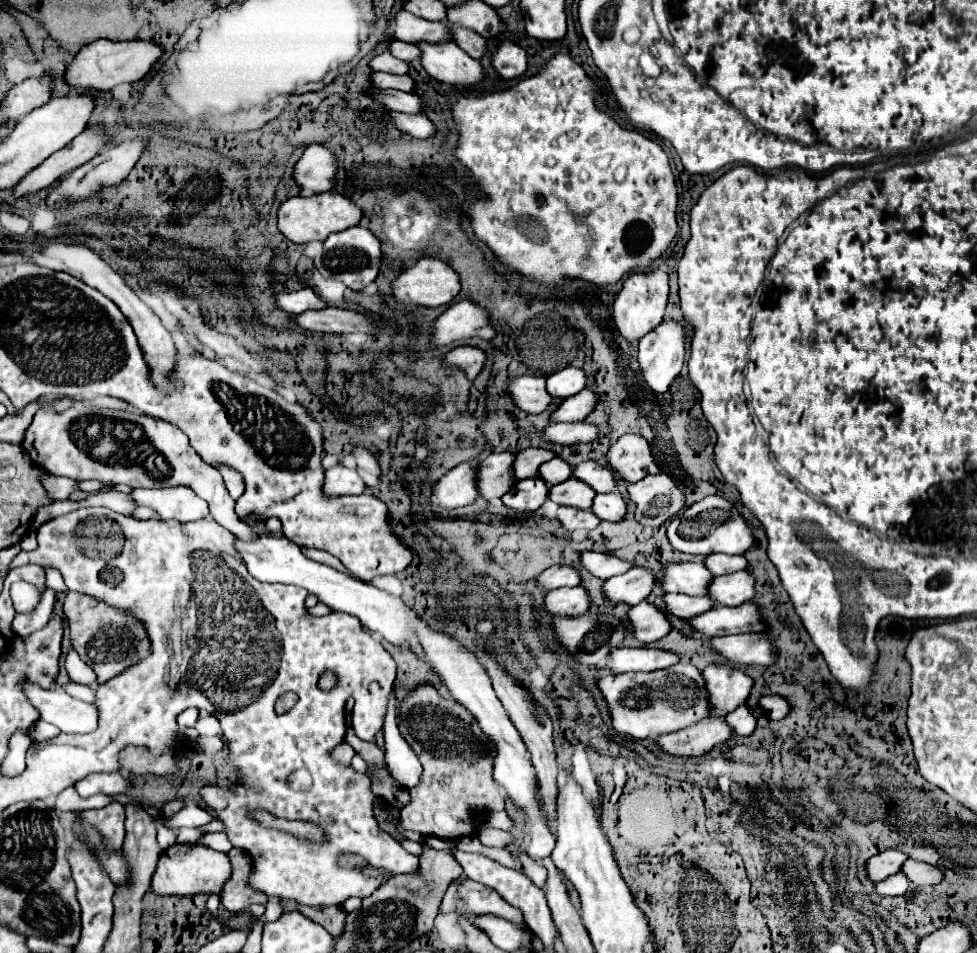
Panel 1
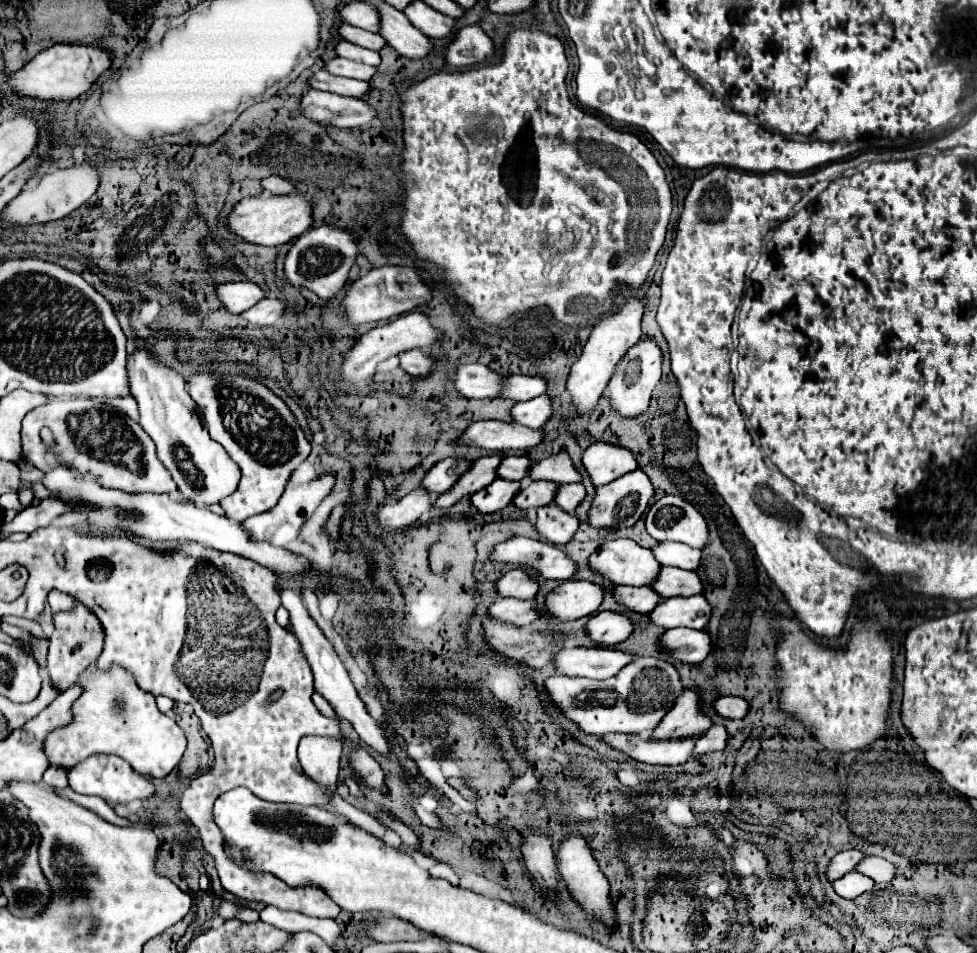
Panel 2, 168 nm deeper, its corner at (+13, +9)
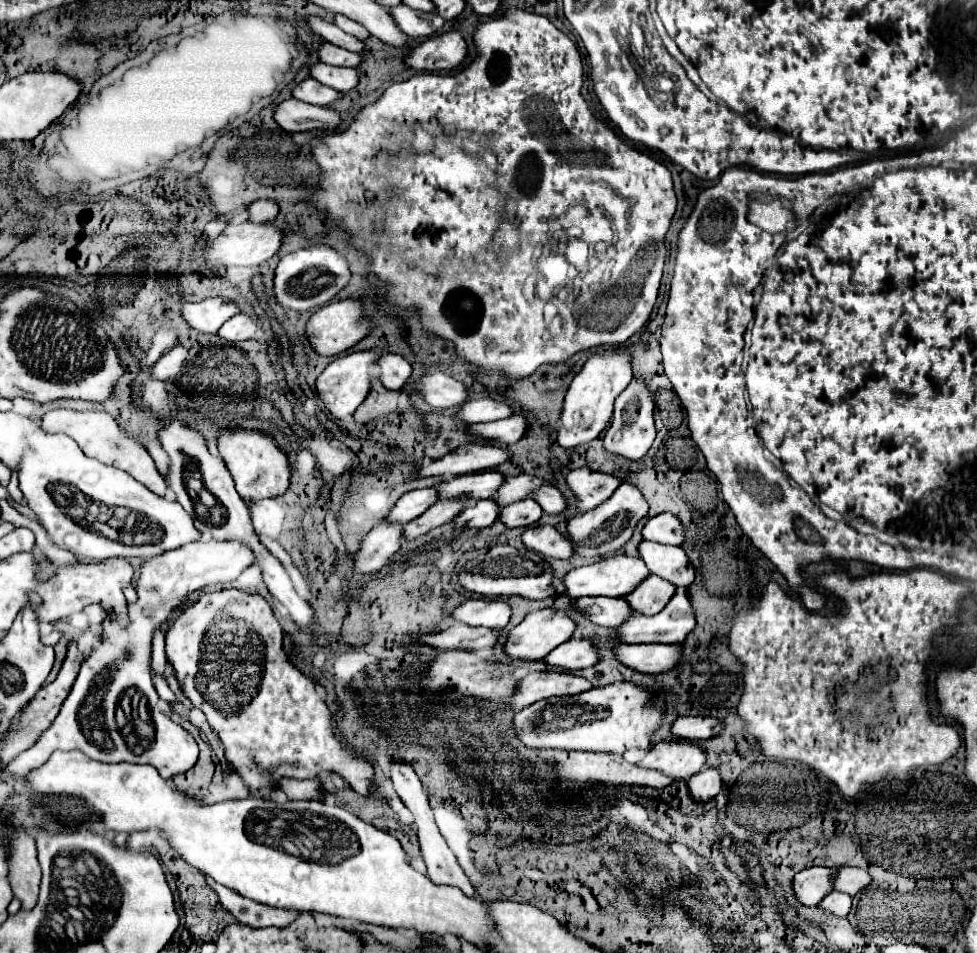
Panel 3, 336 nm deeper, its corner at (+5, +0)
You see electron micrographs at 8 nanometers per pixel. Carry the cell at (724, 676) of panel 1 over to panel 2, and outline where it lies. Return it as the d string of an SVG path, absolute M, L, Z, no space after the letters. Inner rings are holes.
M685 689L671 711L663 717L659 727L653 731L655 739L675 739L689 735L703 735L711 727L711 717L701 707L701 691Z

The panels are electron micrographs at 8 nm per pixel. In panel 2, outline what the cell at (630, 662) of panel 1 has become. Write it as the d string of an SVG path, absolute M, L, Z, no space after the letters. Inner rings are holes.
M593 645L593 647L573 647L561 649L555 655L557 671L573 677L589 677L589 679L607 679L621 671L627 663L635 659L633 653L621 653L613 647Z

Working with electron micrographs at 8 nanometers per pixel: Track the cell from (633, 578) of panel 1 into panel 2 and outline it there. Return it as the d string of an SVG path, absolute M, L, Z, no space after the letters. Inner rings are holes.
M563 581L547 595L547 611L561 621L589 617L605 599L605 587L593 581Z

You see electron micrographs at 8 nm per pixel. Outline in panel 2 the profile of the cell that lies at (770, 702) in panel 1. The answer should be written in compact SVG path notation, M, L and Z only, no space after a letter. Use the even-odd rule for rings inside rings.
M725 695L719 697L715 701L715 709L719 715L723 717L731 717L731 719L743 719L749 713L749 703L743 697L733 697L733 695Z

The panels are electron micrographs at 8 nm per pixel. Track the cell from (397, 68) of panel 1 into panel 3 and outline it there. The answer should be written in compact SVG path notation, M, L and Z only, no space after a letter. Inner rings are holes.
M321 42L319 44L319 60L325 64L333 64L333 66L351 66L355 68L361 60L359 54L343 50L339 46L333 46L329 42Z

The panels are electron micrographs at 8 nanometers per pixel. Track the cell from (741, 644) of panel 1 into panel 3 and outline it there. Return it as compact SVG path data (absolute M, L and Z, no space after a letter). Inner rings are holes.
M619 644L613 646L613 656L625 668L631 668L641 674L655 674L673 668L681 654L677 644Z

